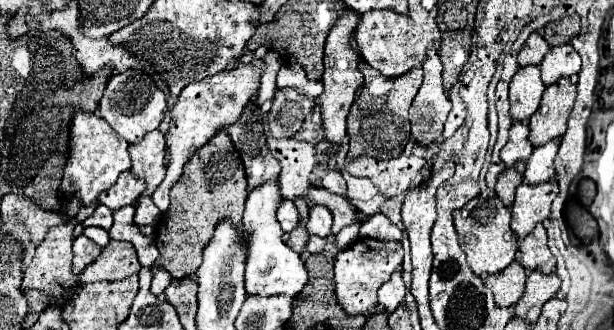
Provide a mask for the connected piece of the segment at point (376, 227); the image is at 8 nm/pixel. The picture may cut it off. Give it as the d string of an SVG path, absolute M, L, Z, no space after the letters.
M384 214L370 216L368 222L364 222L364 234L376 240L402 240L402 230L394 226Z

